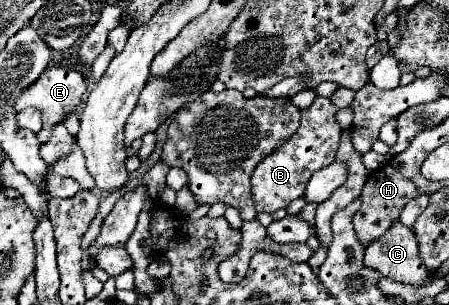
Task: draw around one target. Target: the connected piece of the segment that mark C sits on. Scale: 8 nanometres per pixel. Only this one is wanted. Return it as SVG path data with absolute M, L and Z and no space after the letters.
M400 221L366 249L364 265L378 269L382 277L406 285L422 285L430 277L424 261L420 259L416 235Z

